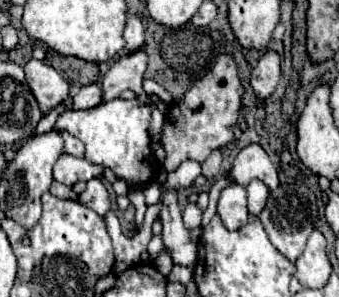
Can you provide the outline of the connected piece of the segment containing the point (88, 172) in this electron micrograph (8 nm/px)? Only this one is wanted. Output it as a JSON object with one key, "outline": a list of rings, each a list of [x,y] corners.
{"outline":[[[63,153],[53,165],[53,177],[69,187],[73,187],[77,181],[89,181],[97,175],[103,175],[103,167],[87,163],[83,157],[73,157]]]}

